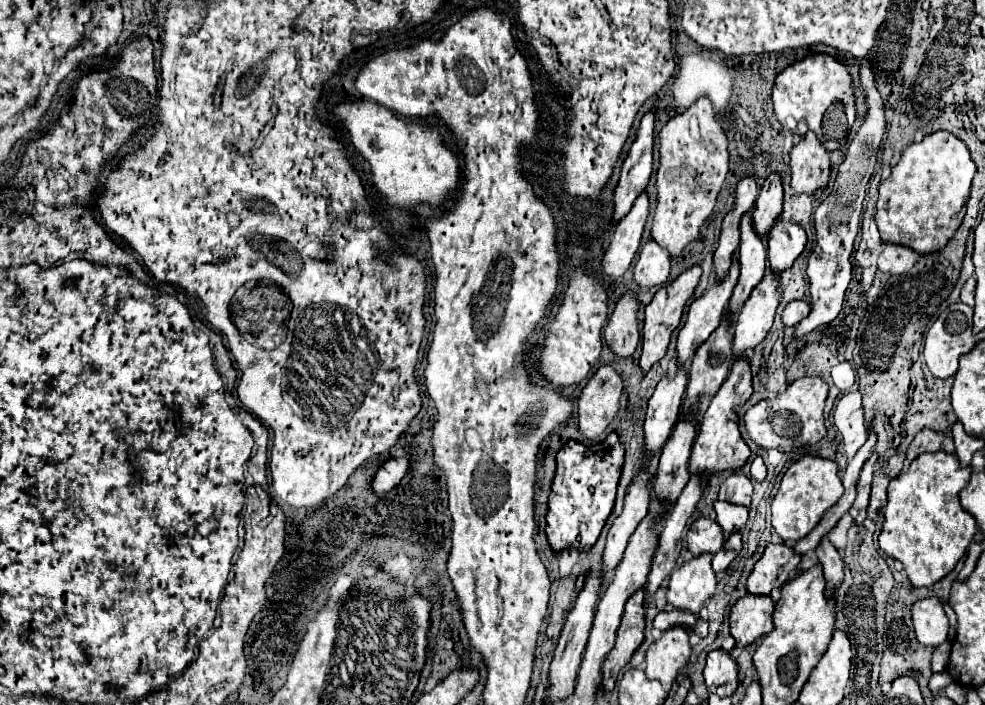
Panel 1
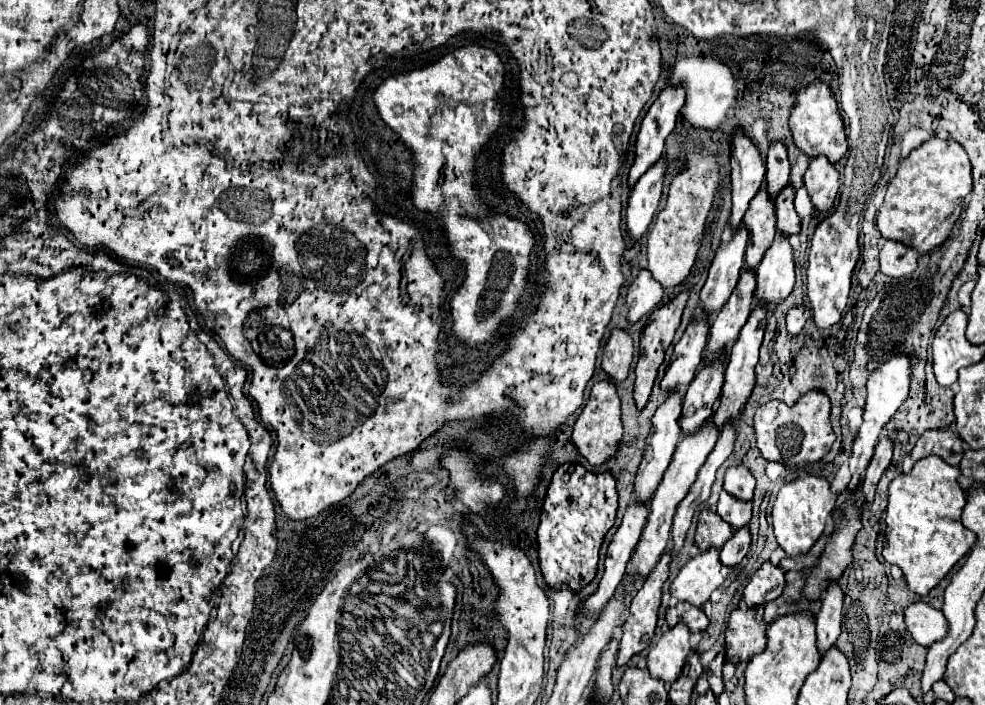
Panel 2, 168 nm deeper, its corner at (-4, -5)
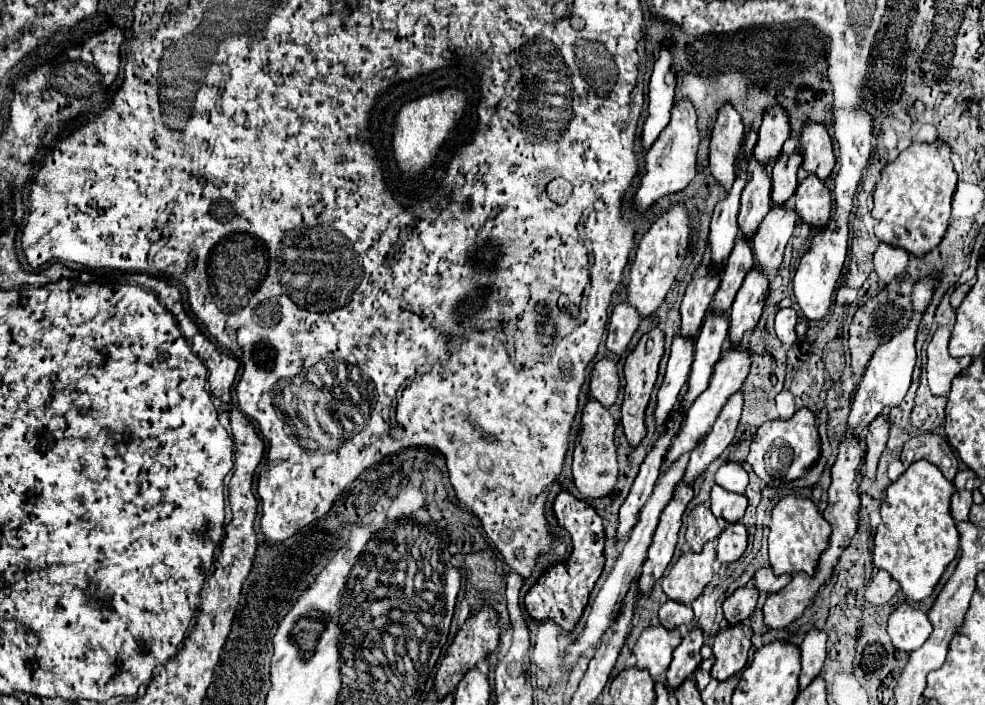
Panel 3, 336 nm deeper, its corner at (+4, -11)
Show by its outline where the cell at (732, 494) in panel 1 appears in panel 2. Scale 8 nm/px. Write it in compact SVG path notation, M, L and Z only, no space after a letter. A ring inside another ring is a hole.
M736 465L736 467L728 467L726 475L724 475L724 489L728 493L732 493L734 497L742 499L742 501L750 501L752 499L752 491L754 491L756 479L750 473L748 467L744 465Z

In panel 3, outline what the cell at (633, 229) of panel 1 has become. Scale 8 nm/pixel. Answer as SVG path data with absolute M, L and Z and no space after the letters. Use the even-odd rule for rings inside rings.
M676 101L676 107L672 109L672 119L668 127L662 131L660 139L650 147L646 153L646 173L640 179L640 185L632 197L632 207L638 213L644 213L656 199L682 191L696 175L696 151L698 151L698 129L696 129L696 111L692 103Z

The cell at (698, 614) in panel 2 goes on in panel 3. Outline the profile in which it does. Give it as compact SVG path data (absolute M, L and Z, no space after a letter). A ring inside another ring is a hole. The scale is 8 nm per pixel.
M668 599L660 607L660 623L668 629L678 629L680 625L690 625L692 621L694 621L694 611L690 605L682 605Z

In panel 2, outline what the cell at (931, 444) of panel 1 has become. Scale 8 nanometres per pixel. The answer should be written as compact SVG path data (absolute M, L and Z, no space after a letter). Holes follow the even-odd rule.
M950 429L926 431L924 435L920 435L910 457L912 457L912 461L918 461L928 455L938 455L948 465L958 465L964 455L964 441L958 437L958 433L954 433Z

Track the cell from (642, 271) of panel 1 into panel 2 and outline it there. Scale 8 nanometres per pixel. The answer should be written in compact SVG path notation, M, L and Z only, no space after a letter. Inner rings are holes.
M640 271L640 275L634 279L634 283L628 287L626 295L626 307L628 307L628 325L634 325L644 315L652 313L660 299L664 295L664 289L658 281L650 275L650 271Z

